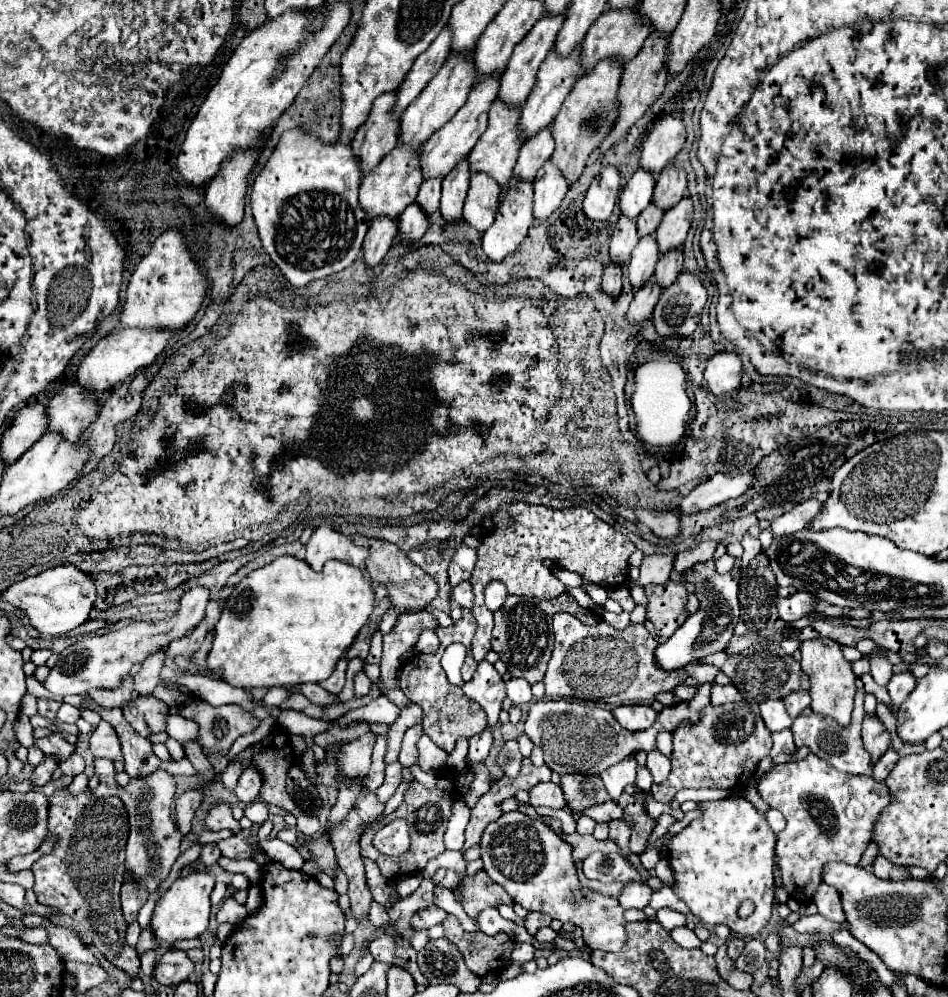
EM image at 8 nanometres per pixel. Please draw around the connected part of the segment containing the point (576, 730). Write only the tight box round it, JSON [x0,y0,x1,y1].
[526,683,712,775]

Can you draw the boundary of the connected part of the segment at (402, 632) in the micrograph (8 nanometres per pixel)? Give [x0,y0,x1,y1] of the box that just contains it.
[382,611,438,671]

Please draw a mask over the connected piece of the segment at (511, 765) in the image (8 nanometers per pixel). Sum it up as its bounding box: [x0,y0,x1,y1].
[498,741,522,777]

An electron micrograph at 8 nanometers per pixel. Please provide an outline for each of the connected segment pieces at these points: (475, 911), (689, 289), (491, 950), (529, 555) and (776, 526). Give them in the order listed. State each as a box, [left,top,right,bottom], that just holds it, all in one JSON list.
[[462,869,514,919],[652,271,708,337],[444,917,514,977],[470,501,636,661],[770,501,822,539]]

